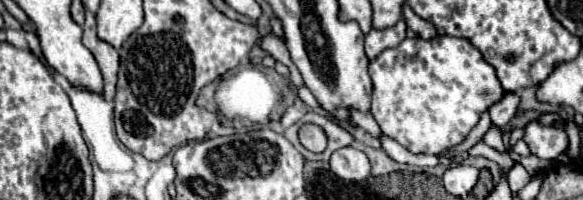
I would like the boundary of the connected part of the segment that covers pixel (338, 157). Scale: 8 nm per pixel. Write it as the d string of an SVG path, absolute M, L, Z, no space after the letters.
M348 146L348 148L340 148L332 154L330 170L342 180L360 182L370 176L370 160L364 152Z

